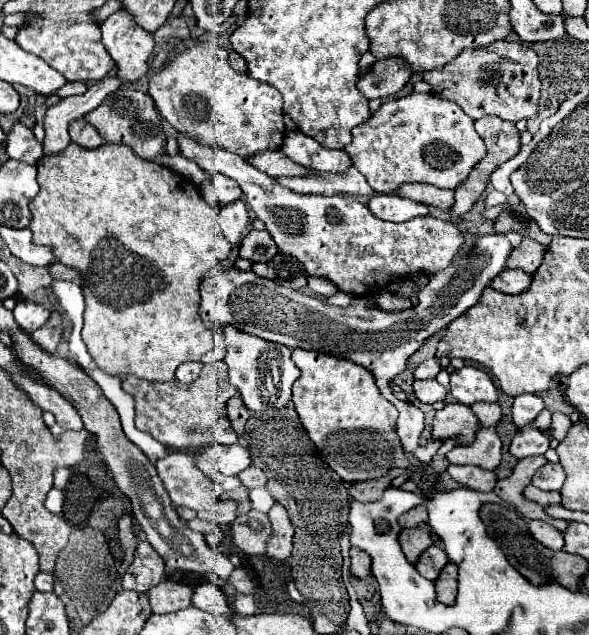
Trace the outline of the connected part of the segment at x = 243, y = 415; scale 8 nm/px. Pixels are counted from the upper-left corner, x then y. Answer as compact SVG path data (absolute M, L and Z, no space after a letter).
M234 395L226 405L228 405L228 419L230 419L234 431L236 431L238 435L242 435L244 423L246 423L246 419L248 419L248 415L250 415L248 409L244 407L244 403L242 403L242 399L240 399L238 395Z

